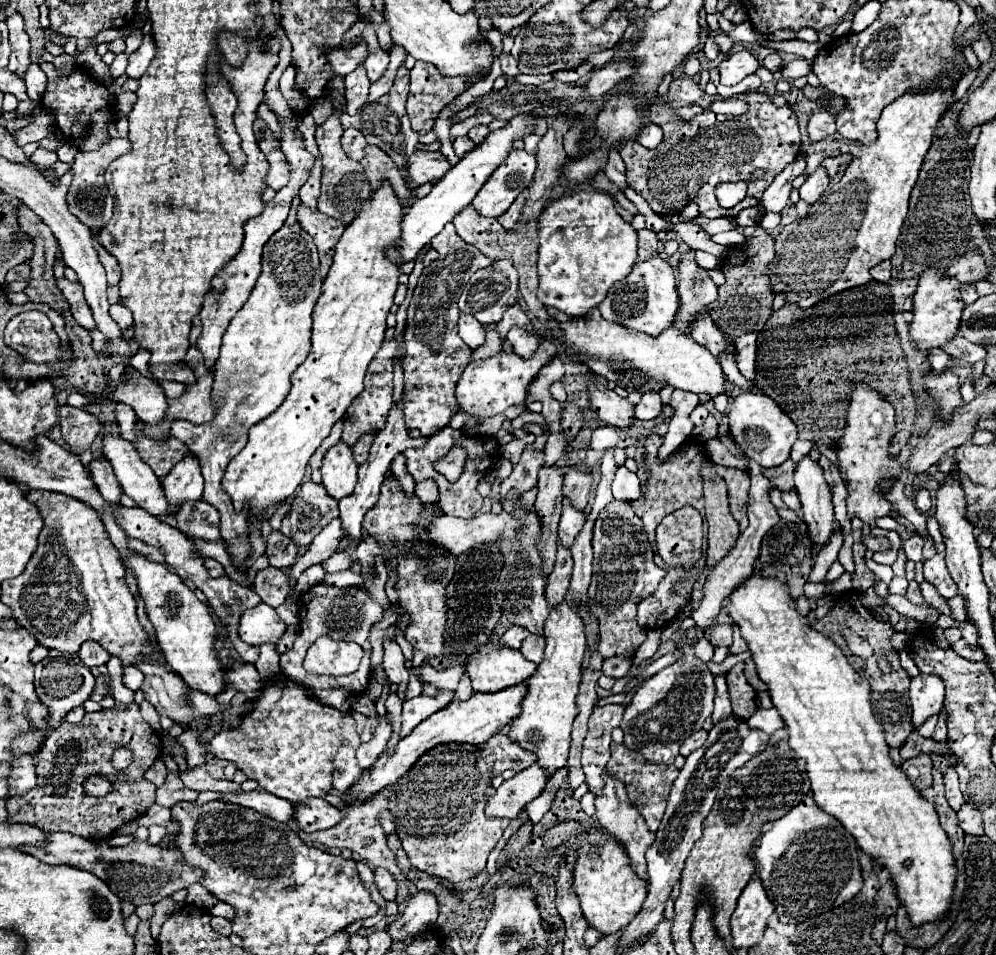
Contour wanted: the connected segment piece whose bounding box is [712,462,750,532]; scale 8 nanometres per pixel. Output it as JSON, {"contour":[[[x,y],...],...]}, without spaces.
{"contour":[[[712,462],[712,468],[720,472],[720,478],[728,486],[728,498],[730,498],[730,512],[734,520],[738,522],[740,530],[744,532],[748,526],[748,516],[746,516],[746,498],[748,498],[748,488],[750,488],[750,476],[748,470],[738,470],[738,468],[728,468]]]}

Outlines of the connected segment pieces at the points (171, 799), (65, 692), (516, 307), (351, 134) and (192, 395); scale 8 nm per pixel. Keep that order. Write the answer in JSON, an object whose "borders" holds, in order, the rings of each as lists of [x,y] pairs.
{"borders":[[[[170,772],[166,776],[166,782],[156,790],[156,804],[160,806],[174,806],[178,800],[196,800],[200,796],[200,792],[184,788],[182,780],[178,778],[178,774]]],[[[66,654],[66,656],[48,656],[48,658],[44,658],[42,662],[36,664],[34,684],[36,684],[36,692],[38,692],[40,700],[48,706],[47,729],[52,731],[63,722],[68,710],[80,706],[84,700],[90,698],[90,694],[94,690],[94,674],[90,672],[90,668],[86,668],[72,654]]],[[[516,302],[516,304],[512,304],[512,306],[504,312],[504,318],[498,322],[498,334],[500,334],[500,338],[504,338],[504,340],[506,340],[508,330],[510,330],[510,328],[514,328],[514,326],[524,328],[524,330],[528,330],[528,332],[534,332],[534,326],[532,326],[530,318],[526,316],[526,312],[520,308],[520,304],[518,304],[518,302]]],[[[346,130],[344,134],[342,134],[342,148],[344,148],[344,152],[352,158],[352,160],[360,160],[364,154],[364,148],[366,148],[366,140],[364,140],[364,136],[358,132],[358,130]]],[[[190,346],[186,352],[184,362],[188,362],[194,372],[196,372],[196,384],[186,386],[186,392],[180,398],[168,400],[168,416],[160,426],[146,426],[144,434],[152,438],[166,438],[170,430],[170,422],[180,418],[180,420],[190,420],[194,424],[204,424],[210,422],[216,416],[218,406],[212,400],[212,384],[214,384],[214,368],[208,368],[204,364],[204,358],[200,356],[200,350],[196,346]]]]}

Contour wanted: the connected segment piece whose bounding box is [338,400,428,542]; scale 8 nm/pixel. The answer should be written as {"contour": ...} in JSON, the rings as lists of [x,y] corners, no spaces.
{"contour":[[[404,400],[392,404],[392,412],[388,412],[388,424],[376,432],[376,438],[374,438],[374,444],[372,444],[372,450],[370,450],[370,458],[364,466],[360,466],[358,470],[358,484],[352,492],[352,496],[344,496],[342,500],[338,500],[338,508],[340,508],[340,520],[342,520],[342,530],[346,532],[346,540],[350,542],[358,542],[362,538],[362,518],[364,518],[364,512],[370,510],[376,500],[378,500],[378,494],[380,494],[380,484],[384,480],[384,474],[392,462],[392,458],[398,454],[398,452],[404,452],[406,448],[420,448],[424,446],[428,440],[422,436],[422,438],[412,438],[408,434],[408,428],[404,424]]]}

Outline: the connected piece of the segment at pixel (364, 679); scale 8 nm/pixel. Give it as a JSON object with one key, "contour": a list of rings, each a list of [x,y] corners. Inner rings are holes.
{"contour":[[[318,584],[312,590],[308,590],[306,594],[300,596],[298,600],[298,618],[300,618],[300,632],[298,638],[294,642],[294,648],[290,652],[284,652],[280,656],[280,668],[282,672],[286,672],[288,676],[292,676],[292,680],[300,682],[300,684],[308,684],[308,688],[312,690],[322,690],[322,688],[346,688],[352,692],[362,692],[370,680],[370,642],[368,642],[368,630],[372,624],[376,624],[382,618],[382,608],[378,602],[366,598],[366,594],[358,594],[362,592],[362,588],[336,588],[336,586],[324,586]],[[322,634],[330,634],[336,640],[350,640],[350,642],[358,642],[364,648],[364,658],[362,658],[362,666],[350,674],[350,676],[332,677],[326,675],[317,675],[306,672],[302,668],[302,660],[306,650],[316,642],[316,638],[320,638]]]}

